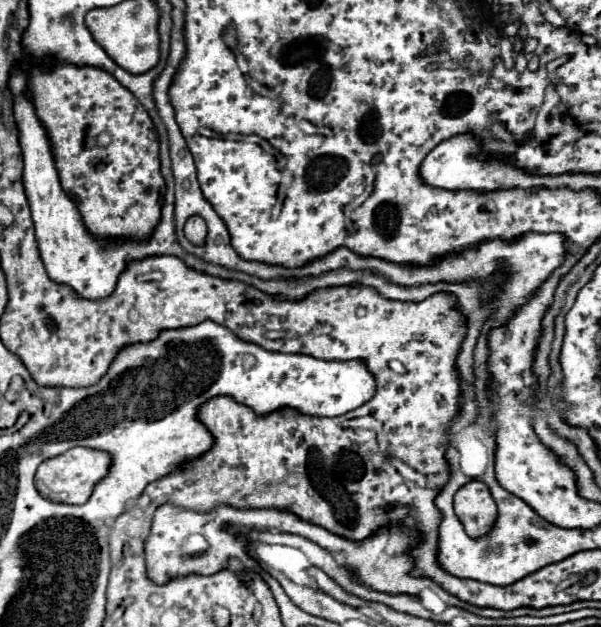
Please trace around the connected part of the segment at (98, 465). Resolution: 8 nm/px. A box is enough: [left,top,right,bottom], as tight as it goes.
[35,447,112,505]

